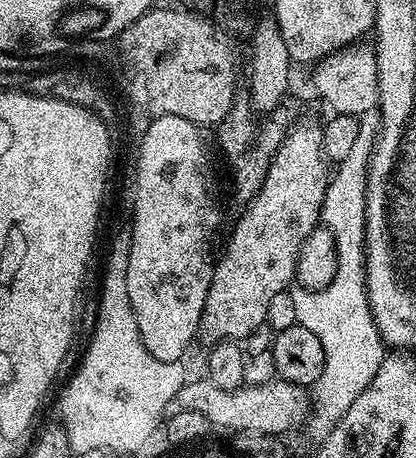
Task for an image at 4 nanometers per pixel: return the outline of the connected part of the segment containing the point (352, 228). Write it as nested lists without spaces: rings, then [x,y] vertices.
[[[375,110],[366,111],[359,118],[357,140],[349,156],[334,167],[327,183],[325,200],[323,201],[322,225],[332,233],[336,242],[337,268],[332,283],[321,291],[295,288],[290,291],[291,310],[295,313],[294,321],[300,326],[309,328],[317,340],[321,340],[321,348],[325,348],[325,372],[321,372],[321,380],[313,387],[313,414],[315,422],[322,428],[330,428],[338,422],[345,412],[349,412],[349,404],[369,388],[369,380],[377,376],[377,368],[381,368],[381,360],[385,356],[385,343],[377,324],[373,320],[373,312],[367,299],[367,245],[365,244],[365,204],[367,203],[367,170],[371,166],[371,153],[375,147],[375,139],[379,136],[379,115]]]

